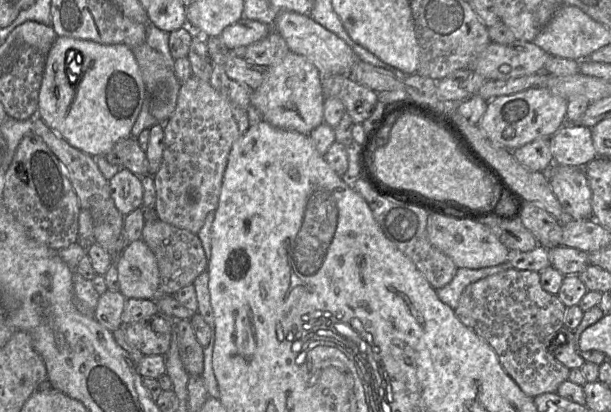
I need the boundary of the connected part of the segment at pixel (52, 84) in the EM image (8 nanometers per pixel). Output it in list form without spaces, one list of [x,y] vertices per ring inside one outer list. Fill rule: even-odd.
[[[58,36],[46,60],[36,116],[72,147],[98,157],[108,153],[117,142],[131,137],[145,98],[146,87],[130,47]],[[69,50],[77,52],[69,64],[76,76],[75,83],[66,74]]]

